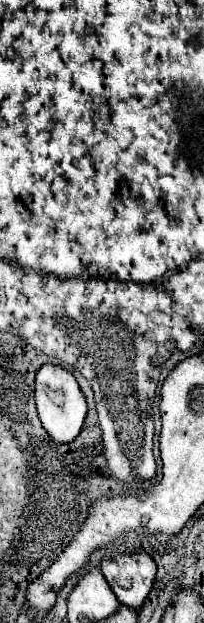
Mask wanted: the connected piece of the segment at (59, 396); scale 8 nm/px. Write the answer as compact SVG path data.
M43 365L37 371L35 403L37 403L39 419L53 441L71 443L79 435L79 431L83 427L83 419L87 415L87 403L85 403L85 397L81 393L75 377L67 369L59 367L59 365Z

